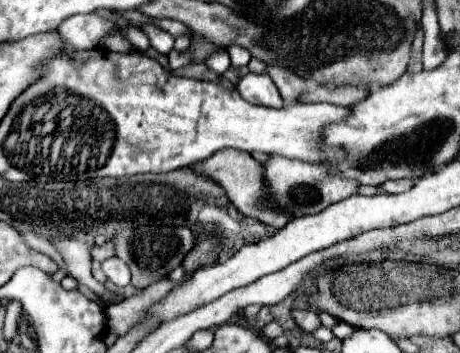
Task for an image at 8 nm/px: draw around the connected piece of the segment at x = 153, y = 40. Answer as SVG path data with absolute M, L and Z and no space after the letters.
M145 22L145 24L139 24L139 28L147 34L151 48L155 48L157 52L161 52L161 54L169 54L169 52L173 50L173 42L175 42L175 38L173 38L169 32L161 30L157 24L153 24L153 22Z

